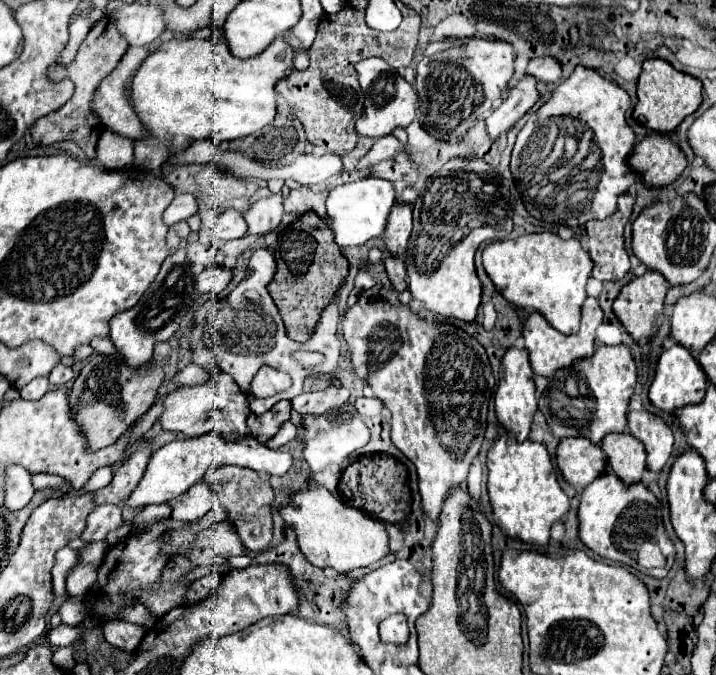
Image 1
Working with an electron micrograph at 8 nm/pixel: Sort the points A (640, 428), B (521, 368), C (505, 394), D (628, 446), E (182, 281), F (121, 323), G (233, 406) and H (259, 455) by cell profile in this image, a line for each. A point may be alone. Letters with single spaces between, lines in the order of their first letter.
A
B C
D
E F
G
H

